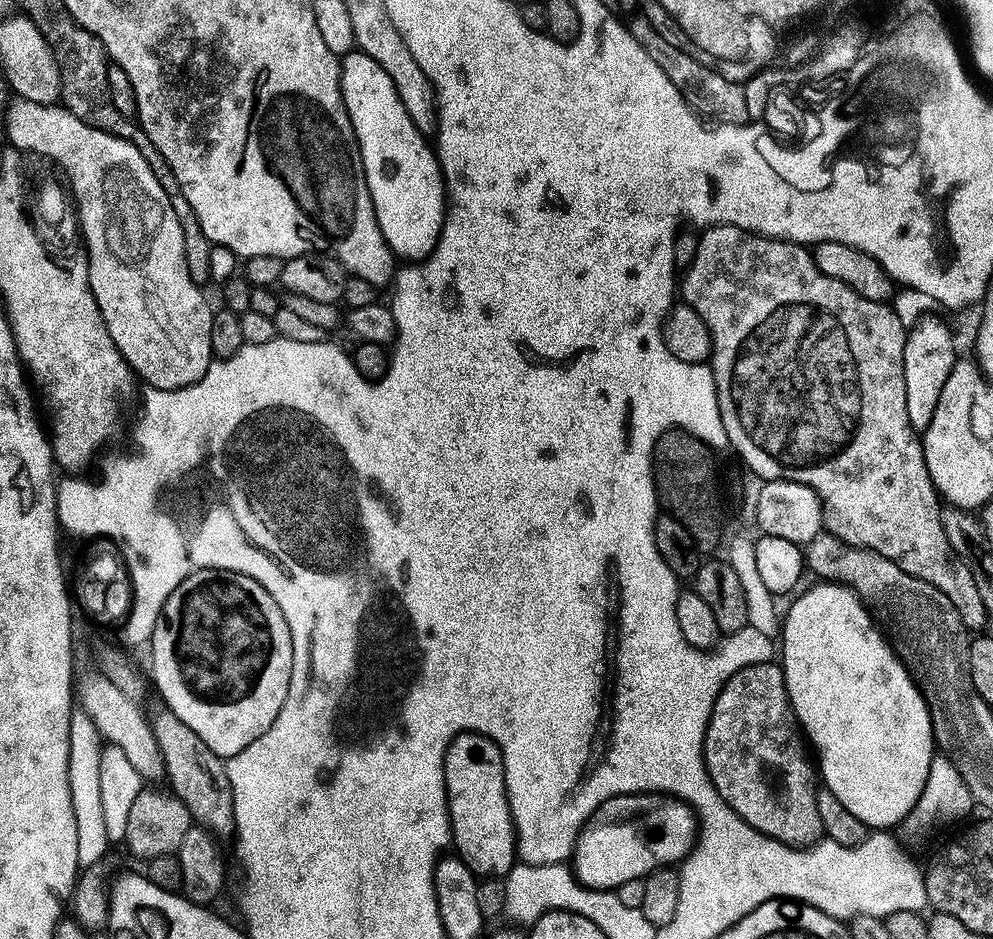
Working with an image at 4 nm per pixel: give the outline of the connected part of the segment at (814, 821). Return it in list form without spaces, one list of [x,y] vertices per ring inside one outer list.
[[[769,662],[767,664],[751,664],[742,670],[738,670],[738,674],[734,674],[726,682],[726,686],[718,694],[718,698],[714,702],[714,710],[710,722],[706,726],[706,734],[704,735],[704,765],[710,774],[710,782],[714,782],[714,786],[718,790],[718,794],[722,794],[724,801],[735,810],[739,816],[745,820],[754,830],[758,830],[762,834],[766,834],[770,838],[774,838],[778,842],[788,844],[792,848],[807,848],[819,841],[824,836],[824,827],[822,826],[822,818],[818,818],[818,802],[816,801],[816,790],[818,787],[818,772],[808,761],[809,749],[806,747],[806,737],[800,727],[799,720],[796,719],[792,703],[788,697],[786,690],[786,678],[784,677],[784,669],[779,663]]]

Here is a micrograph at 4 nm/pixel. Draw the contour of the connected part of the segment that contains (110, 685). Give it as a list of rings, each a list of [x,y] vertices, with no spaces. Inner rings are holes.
[[[102,674],[95,675],[90,677],[81,688],[79,685],[79,707],[92,719],[97,732],[108,744],[116,744],[122,748],[123,753],[144,782],[163,781],[165,779],[164,763],[149,719],[140,713],[137,701],[126,698],[126,694],[122,694],[122,690],[114,686],[114,682],[110,682]]]

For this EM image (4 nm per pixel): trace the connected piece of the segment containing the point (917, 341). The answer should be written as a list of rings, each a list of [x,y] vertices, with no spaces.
[[[924,320],[921,324],[911,325],[904,355],[904,373],[906,406],[913,429],[922,430],[930,426],[930,418],[934,418],[934,406],[938,406],[938,397],[942,394],[942,386],[946,386],[946,378],[950,378],[950,370],[957,359],[952,332],[942,321]]]

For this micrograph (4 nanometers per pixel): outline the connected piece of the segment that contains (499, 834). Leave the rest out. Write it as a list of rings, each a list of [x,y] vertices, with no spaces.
[[[459,732],[452,739],[444,755],[444,795],[448,797],[448,823],[452,825],[451,843],[454,845],[455,855],[464,860],[468,869],[476,873],[477,877],[507,876],[512,865],[518,860],[516,827],[512,824],[508,805],[502,754],[489,736],[482,736],[479,732]]]

